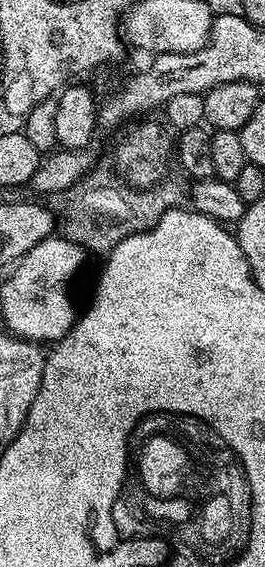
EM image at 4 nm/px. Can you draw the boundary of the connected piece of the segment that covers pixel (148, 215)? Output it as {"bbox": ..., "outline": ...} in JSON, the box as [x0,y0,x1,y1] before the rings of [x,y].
{"bbox":[48,152,190,256],"outline":[[[106,152],[76,183],[51,195],[48,206],[57,216],[65,239],[85,248],[87,253],[106,256],[124,238],[154,228],[166,212],[183,201],[190,188],[189,179],[182,174],[174,175],[155,188],[130,188],[117,180],[113,153]]]}

